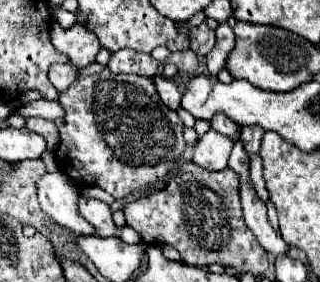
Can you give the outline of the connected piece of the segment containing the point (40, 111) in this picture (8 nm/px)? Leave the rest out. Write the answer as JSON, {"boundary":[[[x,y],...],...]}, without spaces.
{"boundary":[[[39,99],[39,101],[31,101],[25,103],[17,109],[19,115],[23,117],[43,117],[49,121],[55,121],[59,117],[63,117],[63,107],[59,105],[59,101],[49,101],[49,99]]]}

